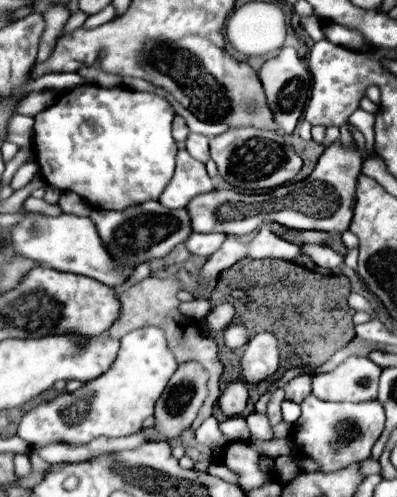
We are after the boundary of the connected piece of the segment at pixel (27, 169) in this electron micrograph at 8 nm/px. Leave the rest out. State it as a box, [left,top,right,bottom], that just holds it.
[12,164,38,190]

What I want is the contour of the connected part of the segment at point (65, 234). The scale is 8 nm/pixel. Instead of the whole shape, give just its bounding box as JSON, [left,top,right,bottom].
[12,212,134,286]

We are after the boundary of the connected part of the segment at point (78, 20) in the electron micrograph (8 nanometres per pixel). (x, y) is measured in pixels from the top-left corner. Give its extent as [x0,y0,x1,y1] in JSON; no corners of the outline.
[61,11,88,36]

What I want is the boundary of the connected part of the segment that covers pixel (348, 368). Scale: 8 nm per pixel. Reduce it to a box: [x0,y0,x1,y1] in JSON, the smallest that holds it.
[312,356,380,400]

